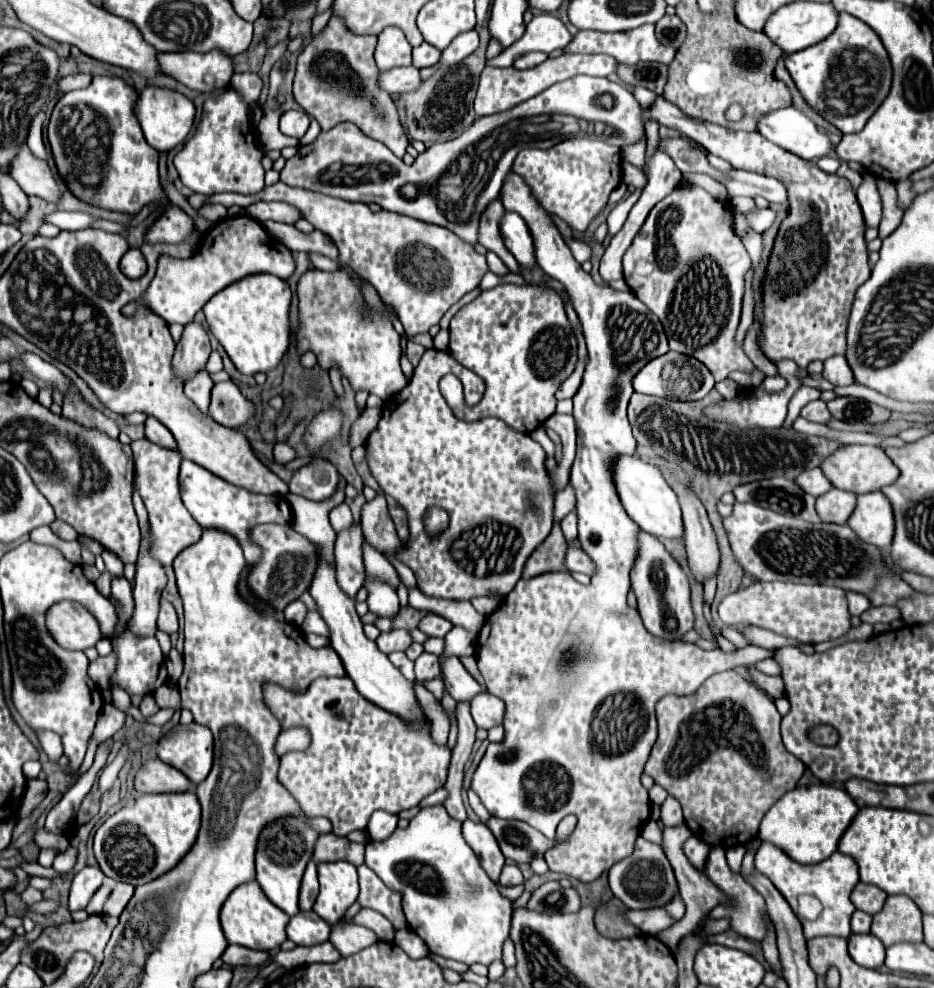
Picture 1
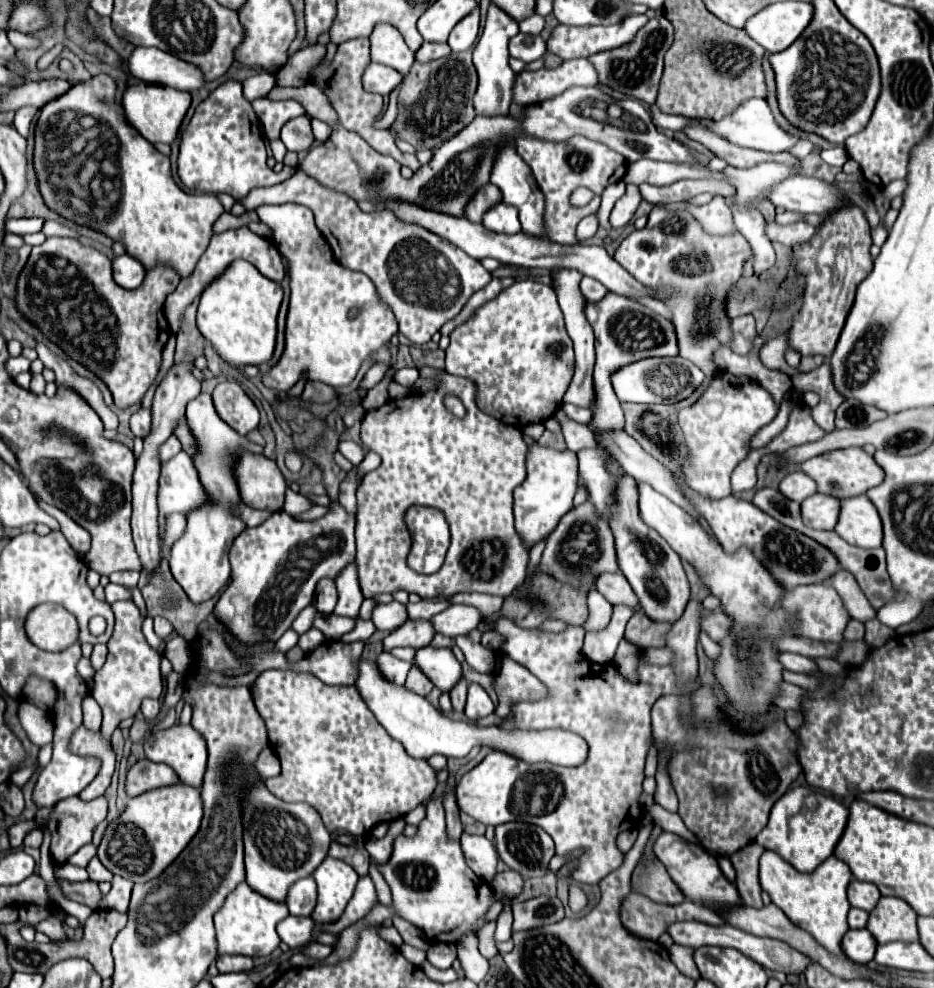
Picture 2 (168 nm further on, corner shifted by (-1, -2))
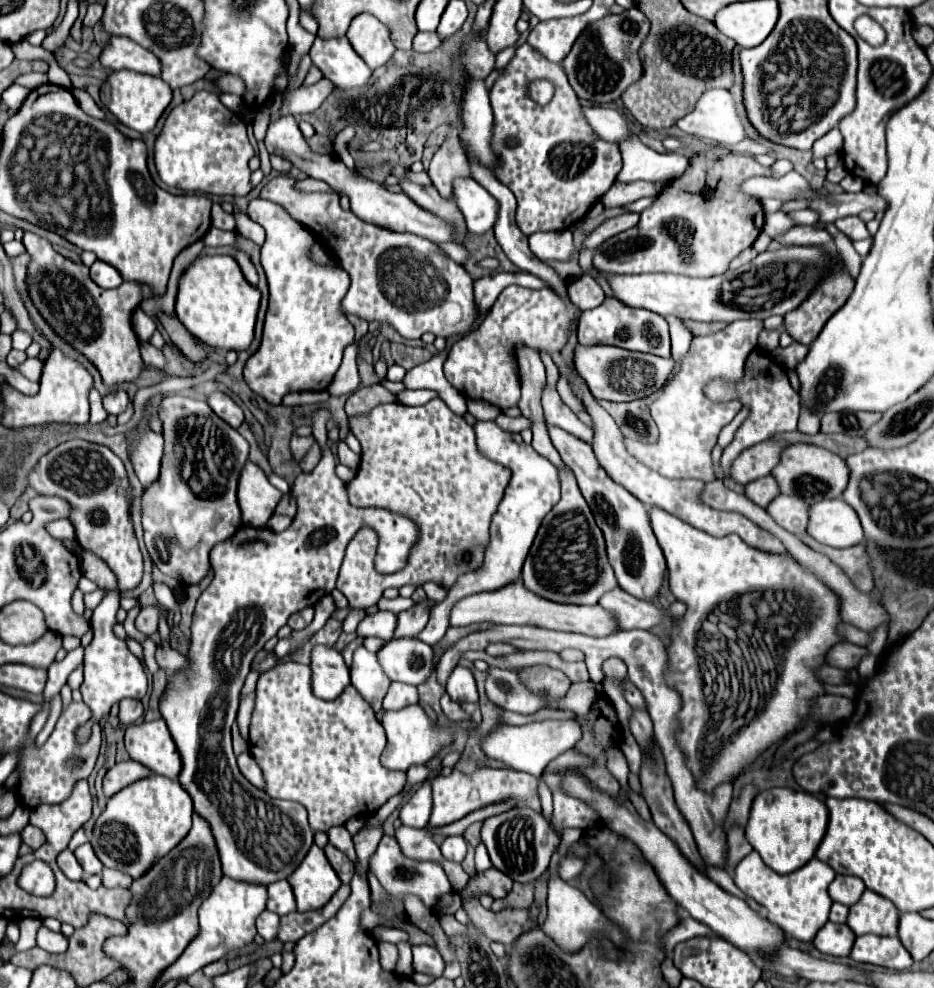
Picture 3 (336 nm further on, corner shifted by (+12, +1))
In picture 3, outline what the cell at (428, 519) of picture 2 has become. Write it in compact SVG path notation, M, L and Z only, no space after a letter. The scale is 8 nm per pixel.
M320 409L320 411L314 413L312 435L314 435L314 439L316 439L317 443L322 448L322 457L320 463L314 467L314 471L310 471L310 473L302 473L302 475L298 475L298 479L294 481L292 493L296 495L296 501L298 501L298 513L296 513L294 521L290 523L290 527L284 529L284 531L280 531L280 533L276 533L276 531L266 529L266 527L250 527L250 525L242 525L242 527L240 527L230 539L226 539L226 541L222 541L222 543L218 543L218 545L212 547L212 551L210 551L210 563L212 563L212 569L214 569L214 579L212 579L212 583L208 585L208 589L200 595L200 599L198 599L198 603L196 603L196 609L194 609L192 643L190 643L190 653L188 653L188 659L192 661L192 665L190 665L190 669L180 671L180 673L168 683L166 695L164 695L164 699L160 701L160 713L162 713L162 717L166 719L168 729L170 729L172 737L174 737L174 743L176 743L176 747L178 747L178 751L180 751L180 757L182 757L182 771L180 771L178 781L180 781L180 785L184 785L184 789L190 793L190 797L192 797L192 801L194 801L194 811L196 811L198 815L204 815L204 819L206 819L206 821L210 823L210 827L212 827L212 833L214 833L214 837L216 837L216 845L218 845L218 851L220 851L220 859L222 859L222 871L224 871L224 875L228 875L228 877L232 877L232 879L236 879L236 881L244 881L244 883L260 883L260 885L268 885L268 883L274 883L274 881L280 881L280 879L288 879L288 877L296 871L296 867L302 863L302 859L306 857L308 849L310 849L312 843L314 843L314 833L312 833L312 829L310 829L310 825L308 825L308 813L306 813L306 809L304 809L300 803L296 805L296 803L290 803L290 801L278 801L278 799L274 801L274 799L266 797L266 793L264 793L262 789L254 787L254 785L252 785L252 783L240 773L240 769L238 769L238 765L236 765L236 755L234 755L234 751L232 751L232 735L230 735L230 727L232 727L232 723L236 721L238 695L240 695L240 689L242 689L242 685L244 685L244 679L246 679L246 675L248 675L248 671L250 671L250 663L252 663L252 659L254 659L256 653L264 647L264 643L266 643L270 637L274 637L282 625L286 625L286 621L288 621L288 617L290 617L292 613L296 613L296 611L300 611L300 609L304 609L304 607L314 605L320 597L328 595L328 593L334 589L334 585L336 585L336 577L338 577L338 571L340 571L340 565L342 565L342 559L344 559L346 545L348 545L348 541L354 537L354 533L356 533L362 525L372 527L372 529L380 535L380 545L378 545L378 555L376 555L376 569L378 569L380 573L396 573L396 571L402 571L402 569L408 565L408 555L412 553L412 547L414 547L414 545L418 543L418 539L420 539L420 527L416 527L416 523L412 523L412 519L408 519L406 515L392 513L392 511L388 511L388 509L378 509L378 507L372 507L372 509L356 509L356 507L352 507L352 505L348 503L346 489L344 489L344 481L338 479L336 473L334 473L336 461L334 461L334 455L328 447L328 431L326 429L326 421L328 421L328 419L330 419L330 413L328 413L326 409Z

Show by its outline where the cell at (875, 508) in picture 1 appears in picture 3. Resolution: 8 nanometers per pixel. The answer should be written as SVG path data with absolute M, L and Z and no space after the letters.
M824 499L810 507L808 533L830 547L852 547L864 541L862 525L844 499Z

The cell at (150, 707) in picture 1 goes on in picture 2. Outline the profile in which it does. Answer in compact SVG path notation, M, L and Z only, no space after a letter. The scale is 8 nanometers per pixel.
M143 700L143 704L141 704L141 714L143 714L143 718L147 718L147 720L153 720L157 714L159 714L159 700Z

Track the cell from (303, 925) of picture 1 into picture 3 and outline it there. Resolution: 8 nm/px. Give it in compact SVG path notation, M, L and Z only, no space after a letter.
M264 911L256 919L256 929L258 929L258 935L262 935L266 941L274 941L278 937L278 929L280 929L280 915L276 915L272 911Z

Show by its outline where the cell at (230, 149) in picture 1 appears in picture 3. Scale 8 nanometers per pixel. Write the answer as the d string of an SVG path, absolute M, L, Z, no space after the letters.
M198 91L190 101L174 107L156 139L154 161L160 179L170 187L212 195L248 195L252 189L248 161L254 149L246 137L246 123L220 103L216 91Z

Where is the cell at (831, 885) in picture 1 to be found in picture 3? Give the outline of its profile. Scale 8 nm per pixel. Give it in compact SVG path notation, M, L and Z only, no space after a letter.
M756 851L746 855L734 869L734 883L742 889L742 893L746 897L756 899L762 907L766 907L768 919L776 923L784 933L800 941L812 941L816 933L828 923L828 913L832 905L832 899L828 895L828 885L832 883L834 877L836 873L816 857L794 873L778 875L760 859Z

